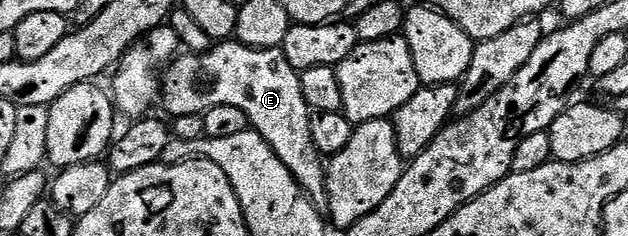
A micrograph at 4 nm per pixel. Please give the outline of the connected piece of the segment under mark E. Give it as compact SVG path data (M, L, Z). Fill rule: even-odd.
M220 40L203 52L181 53L172 58L163 71L163 104L173 119L191 114L203 115L210 108L219 106L238 107L247 116L249 127L261 134L282 164L290 168L316 209L327 211L326 166L310 136L313 111L308 109L306 96L302 96L300 74L290 60L286 60L283 49L263 50L244 46L235 40Z

